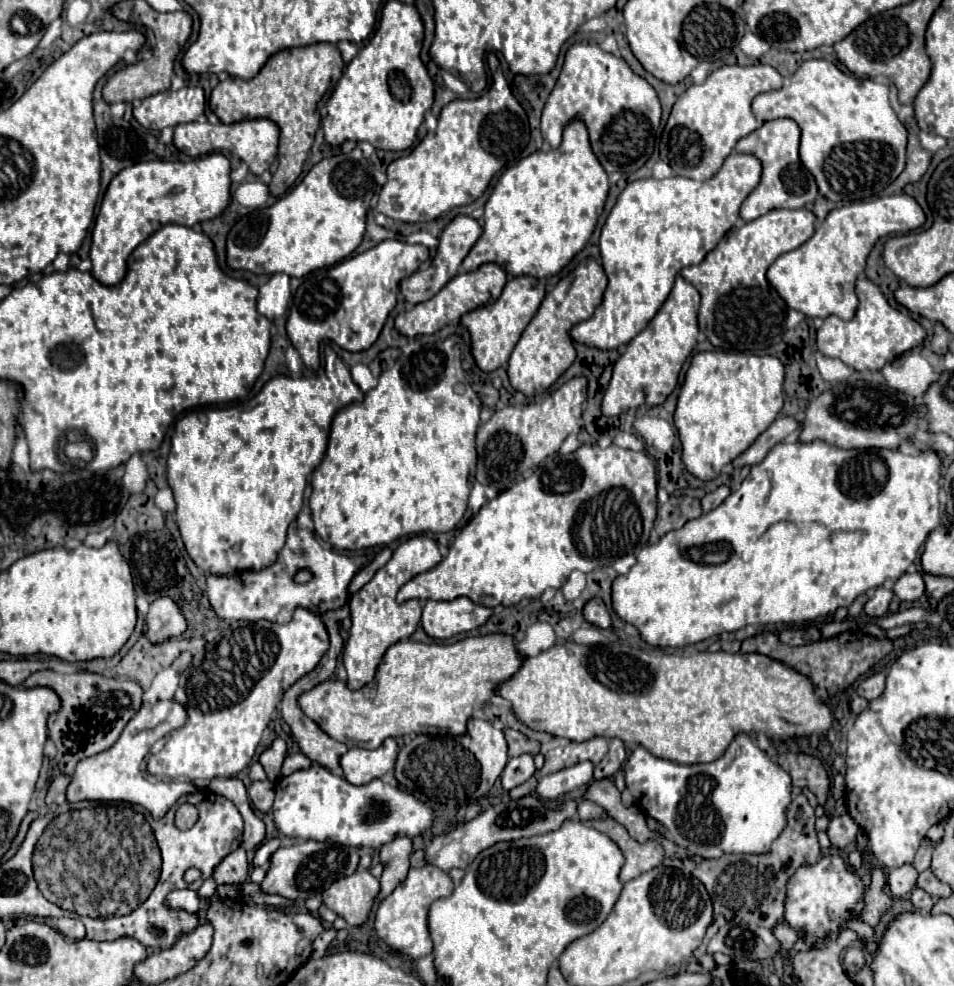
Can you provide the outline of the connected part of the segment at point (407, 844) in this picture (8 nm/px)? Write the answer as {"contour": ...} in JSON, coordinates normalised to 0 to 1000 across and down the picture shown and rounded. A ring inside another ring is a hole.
{"contour":[[[414,850],[399,858],[397,872],[401,876],[401,897],[397,913],[406,911],[427,890],[431,862],[431,850]]]}

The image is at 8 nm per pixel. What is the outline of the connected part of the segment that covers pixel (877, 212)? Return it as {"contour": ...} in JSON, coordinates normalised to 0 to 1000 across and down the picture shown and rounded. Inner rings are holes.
{"contour":[[[936,197],[926,199],[915,205],[898,205],[884,211],[875,211],[867,217],[867,221],[854,231],[852,241],[848,241],[844,247],[840,247],[835,254],[829,254],[821,260],[817,260],[804,274],[804,284],[808,290],[817,296],[817,300],[825,306],[827,312],[842,316],[848,323],[867,323],[871,318],[879,320],[882,325],[892,325],[898,314],[898,300],[896,300],[896,284],[898,278],[907,274],[909,260],[917,245],[930,237],[949,237],[953,233],[961,233],[970,225],[970,217],[959,201],[951,197]]]}

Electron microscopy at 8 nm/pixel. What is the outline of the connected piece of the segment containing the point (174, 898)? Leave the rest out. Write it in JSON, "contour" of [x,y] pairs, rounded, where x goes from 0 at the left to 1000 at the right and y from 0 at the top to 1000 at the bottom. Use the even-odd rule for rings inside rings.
{"contour":[[[179,903],[173,911],[173,919],[181,923],[194,923],[194,925],[206,925],[209,923],[209,911],[202,903]]]}

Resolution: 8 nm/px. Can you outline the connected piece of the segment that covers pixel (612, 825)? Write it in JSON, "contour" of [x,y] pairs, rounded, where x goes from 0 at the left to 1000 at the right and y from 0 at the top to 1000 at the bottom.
{"contour":[[[634,830],[634,832],[622,832],[619,834],[622,840],[626,840],[628,844],[636,846],[653,864],[655,868],[655,878],[651,880],[651,895],[659,895],[668,888],[672,888],[674,884],[680,884],[682,880],[691,878],[693,872],[695,872],[695,860],[691,858],[689,852],[678,852],[676,856],[670,856],[668,852],[664,852],[657,842],[647,836],[645,832],[640,830]]]}

